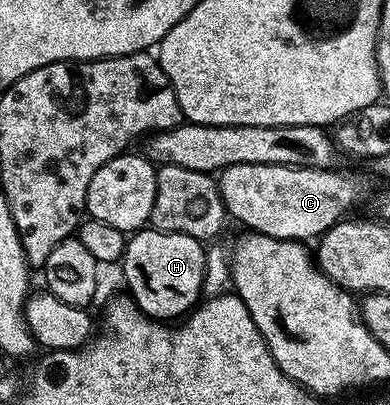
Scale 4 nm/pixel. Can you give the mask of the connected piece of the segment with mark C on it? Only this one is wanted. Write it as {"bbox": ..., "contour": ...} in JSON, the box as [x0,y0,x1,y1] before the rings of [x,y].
{"bbox":[217,163,371,243],"contour":[[[240,163],[221,170],[217,178],[218,190],[227,214],[234,217],[247,230],[263,233],[276,239],[288,239],[303,243],[313,242],[327,233],[333,225],[343,220],[362,200],[370,189],[371,178],[362,173],[341,173],[341,168],[317,169],[316,167],[280,167],[279,165],[257,165]]]}

